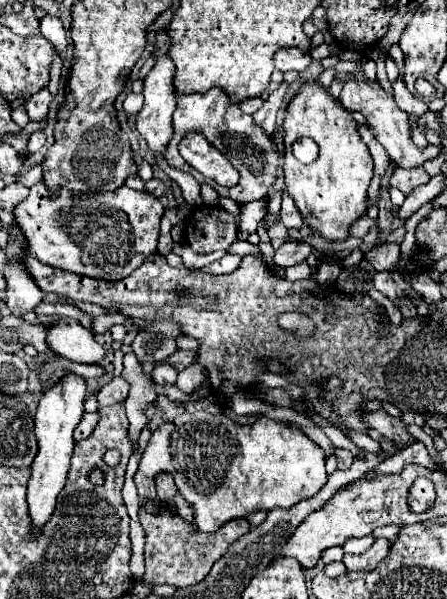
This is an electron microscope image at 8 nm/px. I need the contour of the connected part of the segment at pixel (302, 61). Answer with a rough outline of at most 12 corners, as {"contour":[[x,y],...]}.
{"contour":[[290,47],[274,55],[280,71],[304,71],[312,63],[308,51]]}

